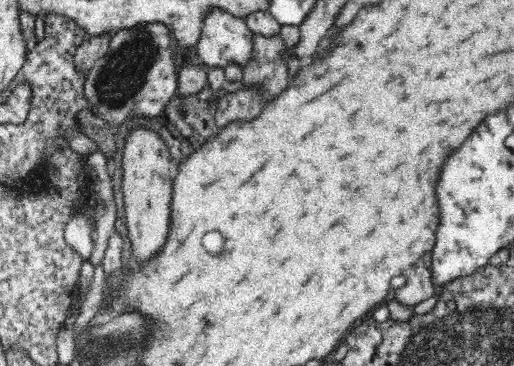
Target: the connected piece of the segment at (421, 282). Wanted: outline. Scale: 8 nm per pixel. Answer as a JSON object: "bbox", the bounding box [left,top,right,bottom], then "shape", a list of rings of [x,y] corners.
{"bbox":[395,264,435,307],"shape":[[[423,264],[411,267],[405,274],[407,282],[402,287],[395,289],[395,300],[402,305],[415,307],[419,303],[435,296],[435,284],[432,282],[431,270]]]}

